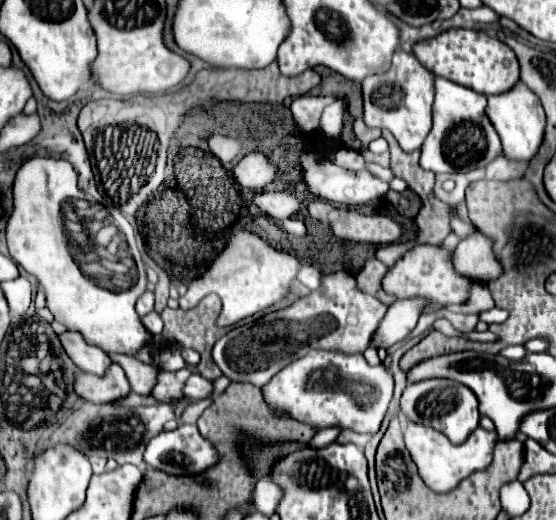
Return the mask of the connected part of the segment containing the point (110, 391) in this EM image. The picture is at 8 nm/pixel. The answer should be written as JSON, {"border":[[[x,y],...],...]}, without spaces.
{"border":[[[112,364],[112,368],[108,368],[104,376],[76,370],[74,392],[88,402],[102,404],[102,402],[114,402],[126,396],[130,392],[130,384],[124,370],[118,364]]]}

